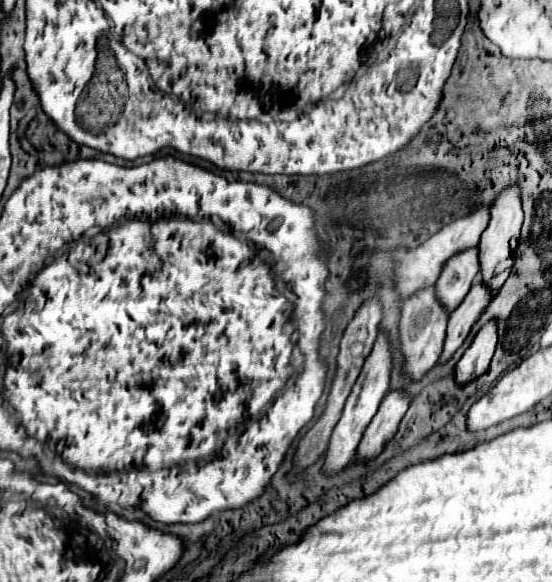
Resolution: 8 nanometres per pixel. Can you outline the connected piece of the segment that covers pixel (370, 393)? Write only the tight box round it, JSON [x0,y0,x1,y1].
[323,329,393,473]

